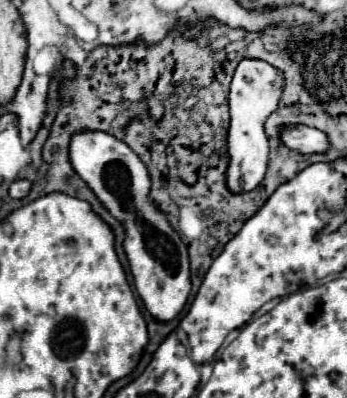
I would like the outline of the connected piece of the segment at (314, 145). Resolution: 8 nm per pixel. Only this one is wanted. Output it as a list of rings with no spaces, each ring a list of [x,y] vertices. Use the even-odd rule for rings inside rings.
[[[289,125],[281,127],[279,139],[283,141],[285,147],[291,151],[299,151],[303,155],[311,153],[323,153],[329,149],[329,139],[323,131],[307,127],[307,125]]]

